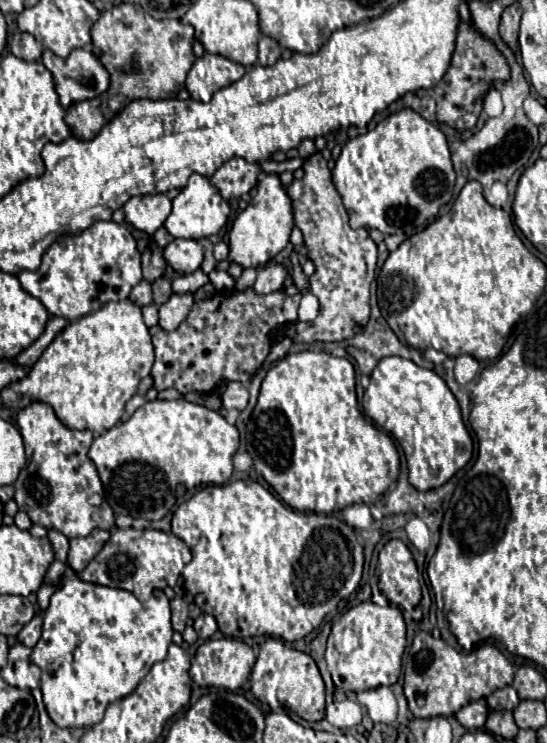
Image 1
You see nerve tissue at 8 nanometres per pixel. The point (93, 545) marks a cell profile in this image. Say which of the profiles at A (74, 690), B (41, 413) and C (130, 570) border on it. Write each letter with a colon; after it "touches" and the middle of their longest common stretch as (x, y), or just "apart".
A: touches (71, 568)
B: touches (90, 532)
C: touches (97, 553)

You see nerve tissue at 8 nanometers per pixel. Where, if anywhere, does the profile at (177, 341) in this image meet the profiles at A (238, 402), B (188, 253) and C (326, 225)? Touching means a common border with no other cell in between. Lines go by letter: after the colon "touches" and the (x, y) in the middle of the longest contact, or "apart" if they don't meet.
A: touches (239, 382)
B: apart
C: touches (291, 323)

